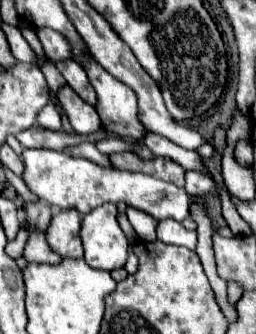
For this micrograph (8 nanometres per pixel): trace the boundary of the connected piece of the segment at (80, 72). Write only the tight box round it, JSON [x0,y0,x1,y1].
[54,59,96,105]

